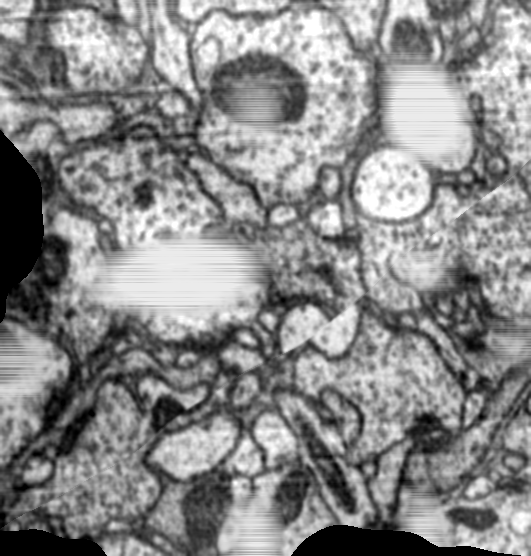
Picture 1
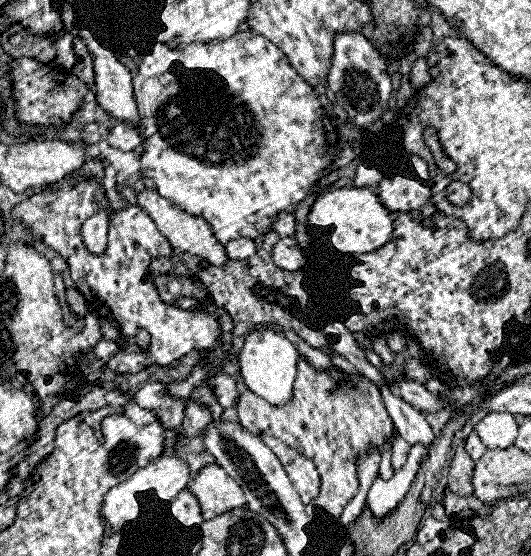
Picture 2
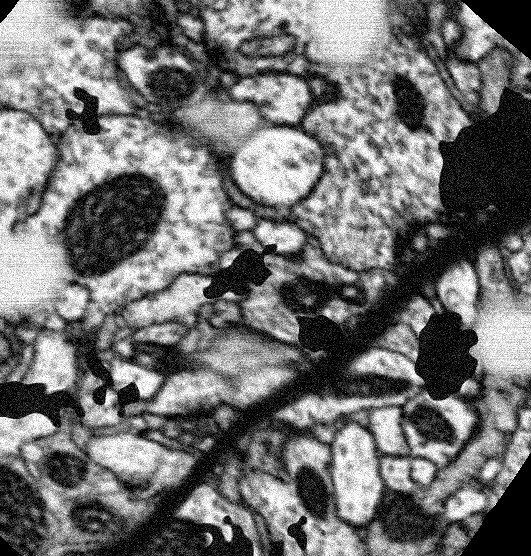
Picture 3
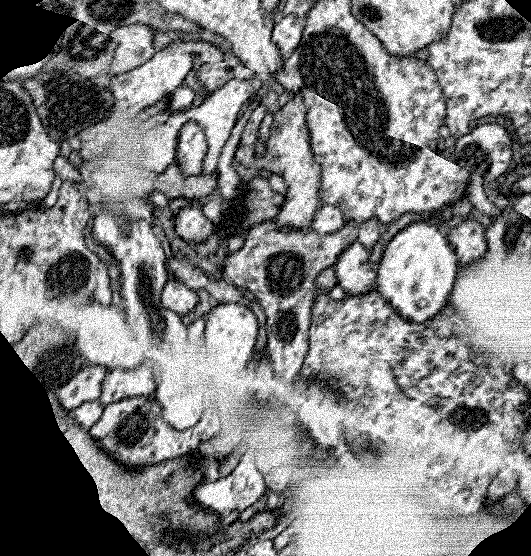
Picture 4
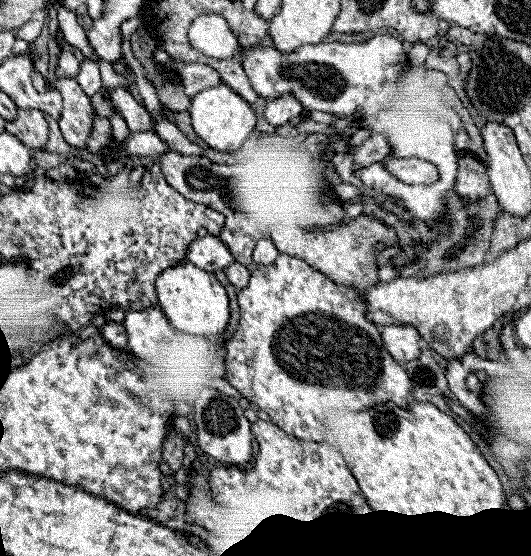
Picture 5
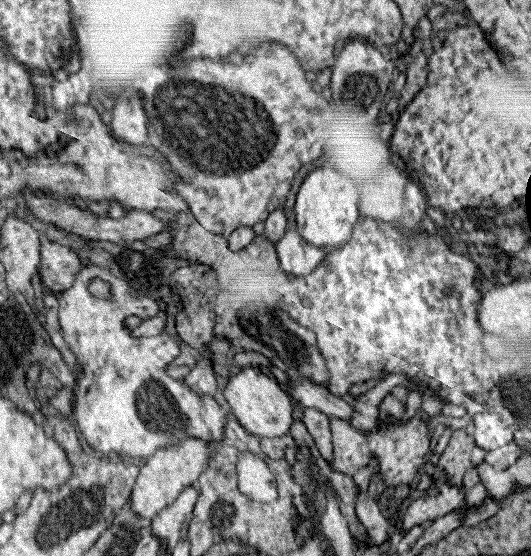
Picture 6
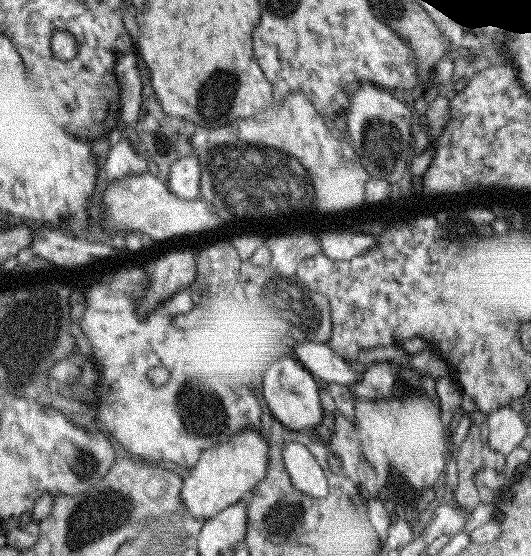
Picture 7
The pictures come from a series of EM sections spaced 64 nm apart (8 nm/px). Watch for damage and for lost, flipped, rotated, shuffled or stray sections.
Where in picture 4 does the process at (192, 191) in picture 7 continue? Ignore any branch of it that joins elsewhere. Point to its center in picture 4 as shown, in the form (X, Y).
(286, 34)

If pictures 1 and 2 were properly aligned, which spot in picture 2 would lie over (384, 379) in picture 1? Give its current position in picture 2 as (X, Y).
(330, 423)

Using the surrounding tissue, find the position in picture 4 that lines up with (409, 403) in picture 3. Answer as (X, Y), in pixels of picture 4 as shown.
(153, 415)

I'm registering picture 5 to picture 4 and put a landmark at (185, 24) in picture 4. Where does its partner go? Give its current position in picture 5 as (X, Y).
(504, 245)

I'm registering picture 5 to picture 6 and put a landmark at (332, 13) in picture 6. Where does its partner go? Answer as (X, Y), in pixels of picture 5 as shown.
(271, 476)

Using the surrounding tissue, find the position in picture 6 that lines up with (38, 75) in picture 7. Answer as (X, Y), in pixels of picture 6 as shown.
(3, 16)

